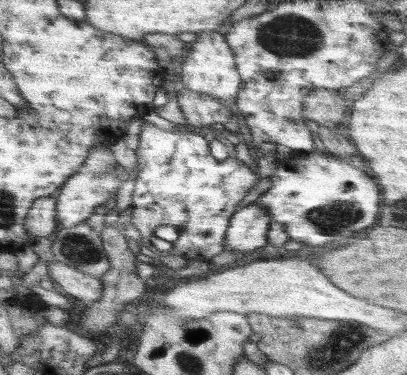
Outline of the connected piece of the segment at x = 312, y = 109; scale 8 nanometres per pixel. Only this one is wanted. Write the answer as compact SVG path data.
M315 89L304 98L302 114L313 126L337 128L338 124L347 121L351 101L345 100L338 92L329 89Z

